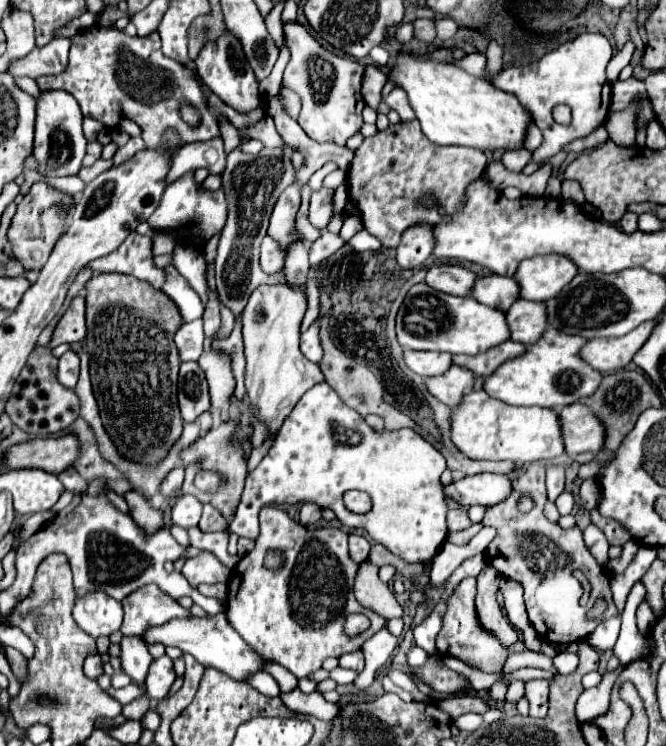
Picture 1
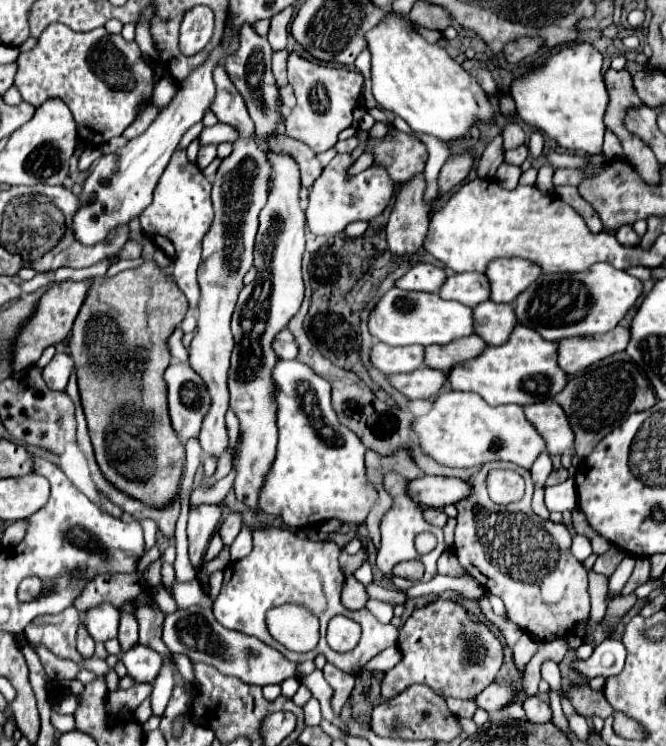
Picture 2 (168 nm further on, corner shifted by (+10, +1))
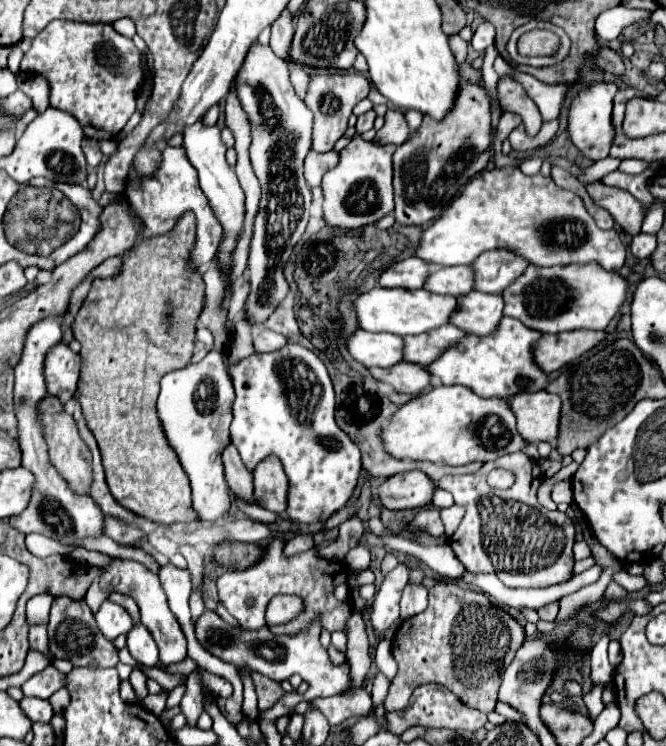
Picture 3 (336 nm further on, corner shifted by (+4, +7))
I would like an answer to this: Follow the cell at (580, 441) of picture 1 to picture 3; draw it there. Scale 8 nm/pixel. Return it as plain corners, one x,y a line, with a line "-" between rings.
546,390
536,394
518,394
510,400
510,408
518,420
518,432
528,442
550,442
558,440
560,424
560,398

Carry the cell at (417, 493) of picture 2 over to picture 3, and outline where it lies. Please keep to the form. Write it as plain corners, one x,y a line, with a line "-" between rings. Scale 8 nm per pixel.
422,470
390,476
380,486
380,500
390,510
424,508
432,502
438,484

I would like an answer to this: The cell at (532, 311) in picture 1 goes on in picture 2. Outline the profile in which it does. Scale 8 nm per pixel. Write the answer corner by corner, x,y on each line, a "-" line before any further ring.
492,300
480,302
480,306
474,306
474,326
476,336
484,338
488,344
504,344
516,326
516,314
510,304
496,304

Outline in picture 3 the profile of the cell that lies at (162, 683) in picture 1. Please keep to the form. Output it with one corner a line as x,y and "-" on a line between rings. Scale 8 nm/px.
142,624
134,626
128,632
128,650
132,658
144,666
156,666
158,664
158,646
154,644
154,638

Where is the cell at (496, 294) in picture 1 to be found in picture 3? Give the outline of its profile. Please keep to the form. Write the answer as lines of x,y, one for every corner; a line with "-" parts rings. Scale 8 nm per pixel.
472,266
436,268
426,280
424,288
434,294
464,296
474,290
474,268

